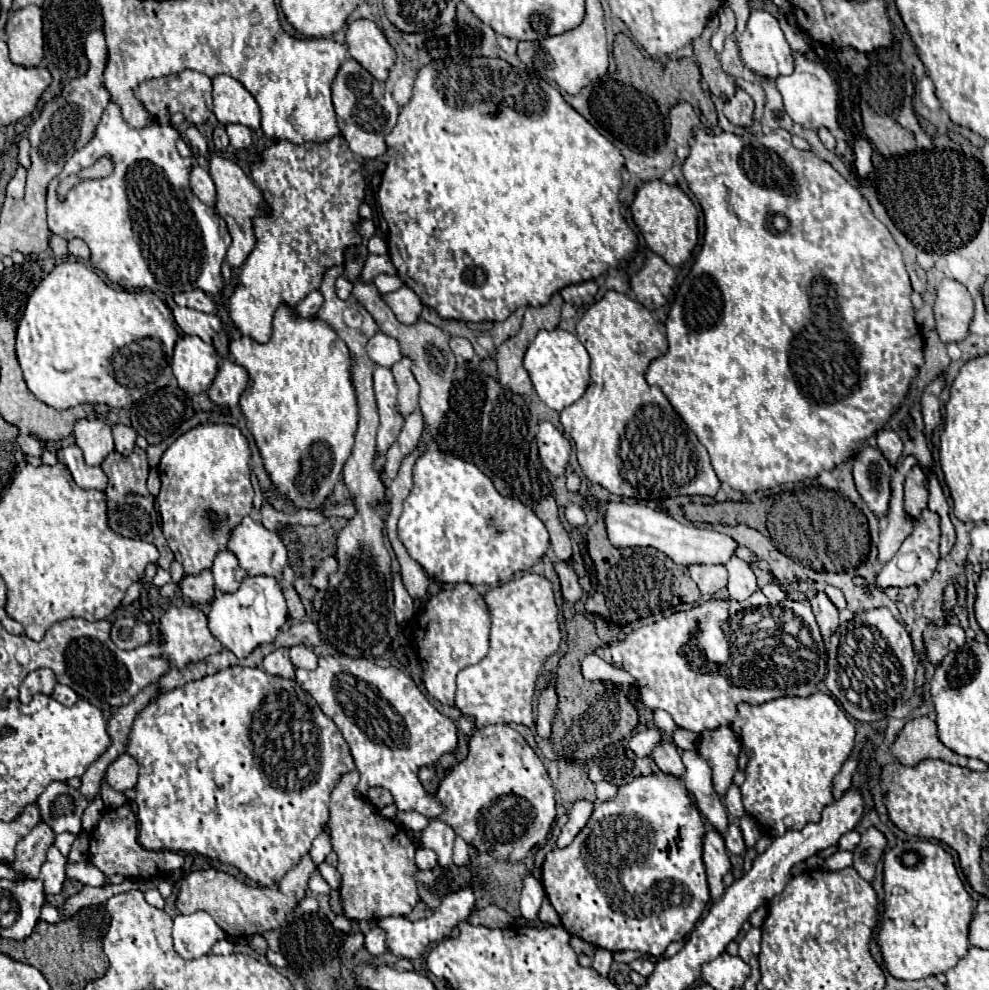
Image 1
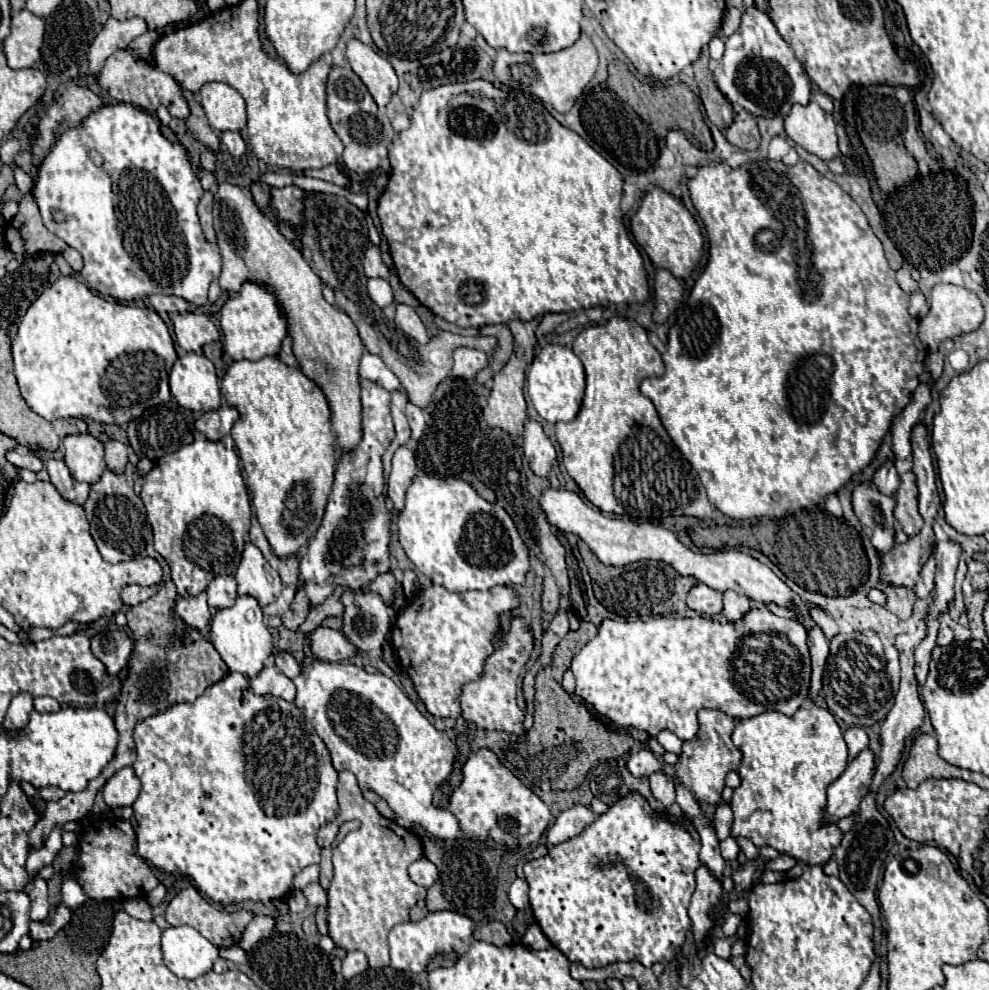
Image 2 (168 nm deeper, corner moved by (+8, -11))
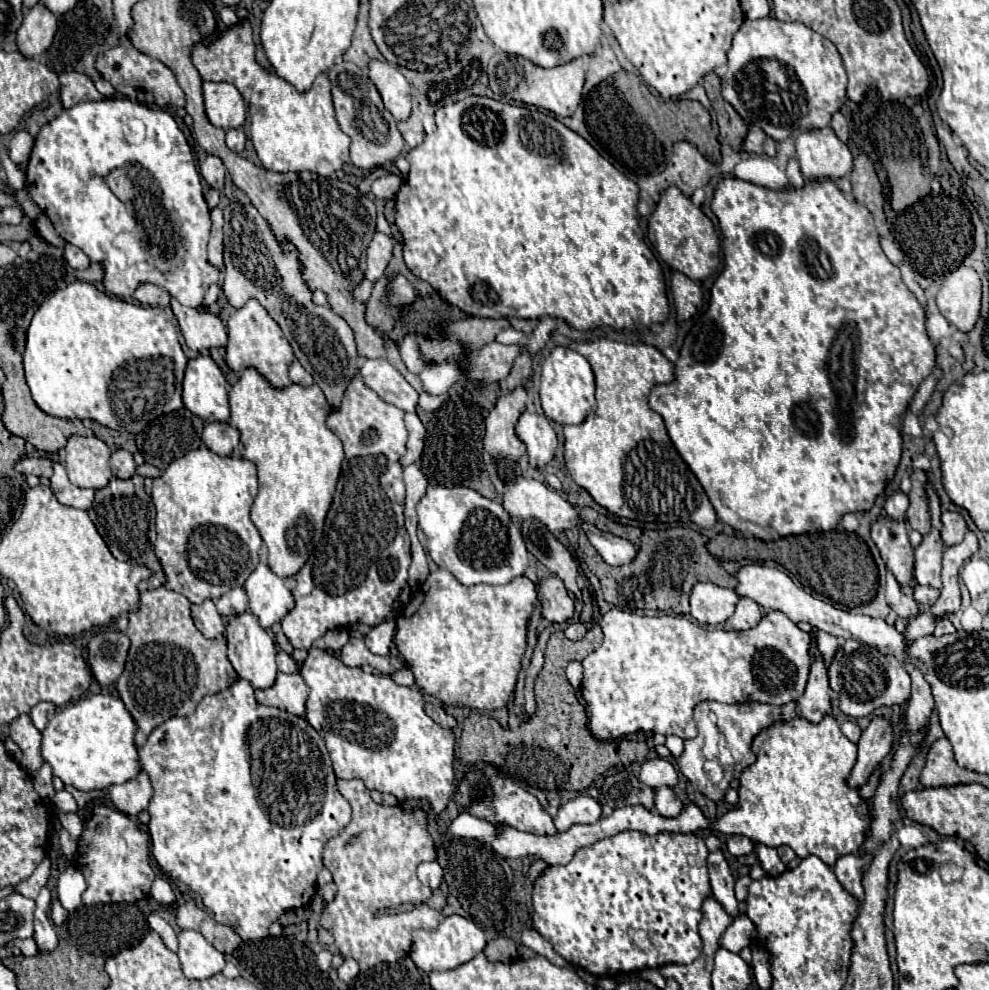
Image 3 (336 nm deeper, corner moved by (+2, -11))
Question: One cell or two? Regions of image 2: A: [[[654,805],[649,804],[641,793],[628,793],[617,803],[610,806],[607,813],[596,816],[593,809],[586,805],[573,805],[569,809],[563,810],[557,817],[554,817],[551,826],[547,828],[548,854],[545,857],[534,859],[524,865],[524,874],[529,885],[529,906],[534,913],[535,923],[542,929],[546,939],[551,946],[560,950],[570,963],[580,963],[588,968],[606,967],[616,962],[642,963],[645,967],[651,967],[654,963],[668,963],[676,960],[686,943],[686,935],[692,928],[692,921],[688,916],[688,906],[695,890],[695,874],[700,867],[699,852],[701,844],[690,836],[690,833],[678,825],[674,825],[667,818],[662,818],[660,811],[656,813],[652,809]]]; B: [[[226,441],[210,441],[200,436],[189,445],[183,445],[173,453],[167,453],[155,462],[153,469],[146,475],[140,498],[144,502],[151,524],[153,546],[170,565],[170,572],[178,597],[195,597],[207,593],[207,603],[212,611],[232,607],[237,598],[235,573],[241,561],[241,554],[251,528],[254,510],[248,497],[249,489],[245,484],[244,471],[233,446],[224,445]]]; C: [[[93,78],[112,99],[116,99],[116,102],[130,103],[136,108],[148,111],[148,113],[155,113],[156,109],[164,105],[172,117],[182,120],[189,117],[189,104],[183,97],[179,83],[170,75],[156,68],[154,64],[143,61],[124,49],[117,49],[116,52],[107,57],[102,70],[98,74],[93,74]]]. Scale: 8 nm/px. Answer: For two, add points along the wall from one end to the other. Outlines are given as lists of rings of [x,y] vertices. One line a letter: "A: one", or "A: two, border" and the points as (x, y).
A: two, border (597, 816), (578, 835), (557, 844), (548, 843)
B: two, border (234, 576), (228, 574), (217, 576), (205, 591)
C: one

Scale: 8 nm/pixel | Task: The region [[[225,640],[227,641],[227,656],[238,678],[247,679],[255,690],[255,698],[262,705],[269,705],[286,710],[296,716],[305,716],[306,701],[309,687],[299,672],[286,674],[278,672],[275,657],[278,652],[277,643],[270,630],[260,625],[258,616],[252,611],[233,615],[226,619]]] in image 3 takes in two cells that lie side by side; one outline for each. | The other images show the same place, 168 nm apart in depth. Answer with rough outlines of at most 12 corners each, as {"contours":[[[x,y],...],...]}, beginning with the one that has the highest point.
{"contours":[[[249,610],[226,619],[227,656],[254,690],[271,687],[278,647]],[[299,672],[256,689],[262,705],[305,716],[309,687]]]}

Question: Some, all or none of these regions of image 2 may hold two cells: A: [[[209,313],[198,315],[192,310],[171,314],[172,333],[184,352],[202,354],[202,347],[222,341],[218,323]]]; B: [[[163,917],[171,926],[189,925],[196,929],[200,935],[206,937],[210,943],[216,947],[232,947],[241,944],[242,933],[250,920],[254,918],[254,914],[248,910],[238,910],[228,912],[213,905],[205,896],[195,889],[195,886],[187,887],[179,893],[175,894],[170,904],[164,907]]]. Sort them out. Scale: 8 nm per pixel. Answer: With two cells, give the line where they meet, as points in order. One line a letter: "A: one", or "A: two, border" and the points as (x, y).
A: one
B: one

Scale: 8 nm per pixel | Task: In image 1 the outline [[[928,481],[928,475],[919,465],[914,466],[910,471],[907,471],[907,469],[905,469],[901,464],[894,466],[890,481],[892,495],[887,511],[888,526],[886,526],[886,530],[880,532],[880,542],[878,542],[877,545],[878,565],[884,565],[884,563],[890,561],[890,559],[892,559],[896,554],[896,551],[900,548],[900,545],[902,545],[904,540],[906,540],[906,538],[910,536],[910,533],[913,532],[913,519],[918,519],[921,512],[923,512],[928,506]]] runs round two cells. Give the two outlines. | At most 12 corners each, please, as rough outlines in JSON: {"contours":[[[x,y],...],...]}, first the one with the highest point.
{"contours":[[[894,466],[888,526],[880,532],[878,565],[890,561],[913,532],[904,511],[907,469]],[[919,465],[907,471],[904,511],[918,519],[928,506],[928,475]]]}

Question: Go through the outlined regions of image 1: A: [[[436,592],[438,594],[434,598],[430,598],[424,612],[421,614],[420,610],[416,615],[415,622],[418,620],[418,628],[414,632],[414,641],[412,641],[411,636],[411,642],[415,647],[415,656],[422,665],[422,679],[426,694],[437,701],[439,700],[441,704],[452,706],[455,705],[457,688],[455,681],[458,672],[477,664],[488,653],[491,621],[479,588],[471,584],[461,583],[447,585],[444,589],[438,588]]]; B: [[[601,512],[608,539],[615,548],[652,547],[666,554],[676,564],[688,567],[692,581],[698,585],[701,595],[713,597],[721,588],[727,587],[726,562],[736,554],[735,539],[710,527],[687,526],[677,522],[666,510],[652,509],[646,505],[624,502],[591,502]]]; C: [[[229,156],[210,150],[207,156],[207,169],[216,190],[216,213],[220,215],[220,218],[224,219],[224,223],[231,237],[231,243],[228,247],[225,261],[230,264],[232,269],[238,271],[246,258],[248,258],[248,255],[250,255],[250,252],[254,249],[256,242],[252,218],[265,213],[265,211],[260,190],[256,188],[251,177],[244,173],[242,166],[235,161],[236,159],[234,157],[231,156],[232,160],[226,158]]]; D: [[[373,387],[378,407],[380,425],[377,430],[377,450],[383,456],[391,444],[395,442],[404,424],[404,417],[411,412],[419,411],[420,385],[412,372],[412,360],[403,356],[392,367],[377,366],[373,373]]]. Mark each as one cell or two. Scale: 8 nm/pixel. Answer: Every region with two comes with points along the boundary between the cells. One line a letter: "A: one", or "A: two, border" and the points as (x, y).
A: one
B: two, border (724, 565), (691, 563), (687, 566)
C: one
D: two, border (389, 369), (397, 388), (396, 405), (403, 417)

